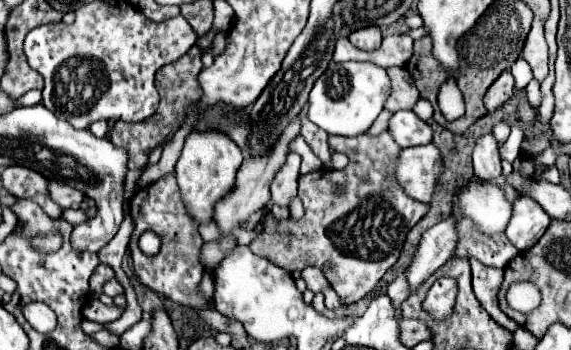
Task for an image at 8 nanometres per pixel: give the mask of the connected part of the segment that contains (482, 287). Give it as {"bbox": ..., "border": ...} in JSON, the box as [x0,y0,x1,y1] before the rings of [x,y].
{"bbox":[468,258,518,332],"border":[[[468,258],[468,262],[472,266],[472,286],[474,286],[474,294],[476,294],[478,302],[490,314],[490,318],[496,320],[496,324],[514,332],[518,328],[516,322],[512,318],[508,318],[498,306],[498,288],[504,280],[504,270],[486,266],[486,264],[478,262],[476,258]]]}

